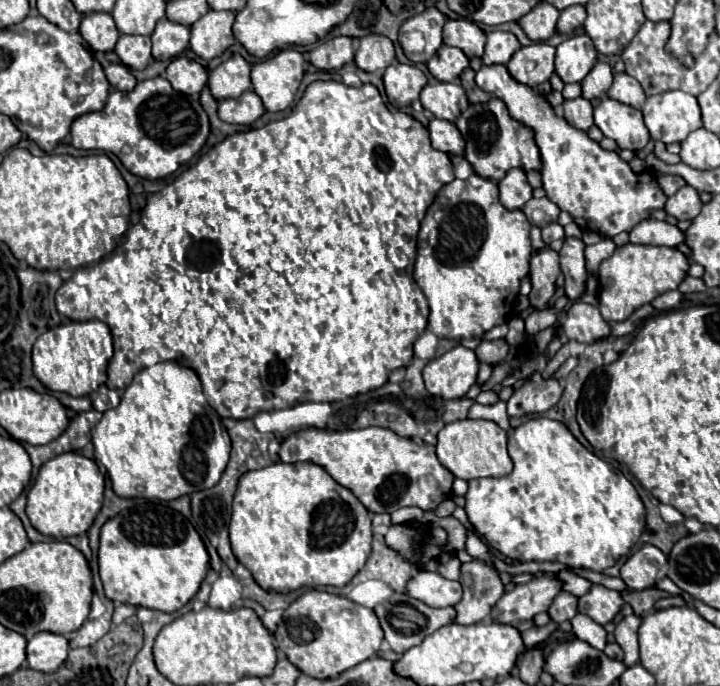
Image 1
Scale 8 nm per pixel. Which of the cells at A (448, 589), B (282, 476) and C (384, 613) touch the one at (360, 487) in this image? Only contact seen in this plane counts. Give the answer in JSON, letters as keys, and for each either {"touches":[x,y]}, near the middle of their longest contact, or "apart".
{"A":"apart","B":{"touches":[333,479]},"C":"apart"}

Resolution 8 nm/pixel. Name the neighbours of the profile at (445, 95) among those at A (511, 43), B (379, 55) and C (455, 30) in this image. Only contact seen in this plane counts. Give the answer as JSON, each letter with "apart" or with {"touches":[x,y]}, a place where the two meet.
{"A":"apart","B":"apart","C":"apart"}

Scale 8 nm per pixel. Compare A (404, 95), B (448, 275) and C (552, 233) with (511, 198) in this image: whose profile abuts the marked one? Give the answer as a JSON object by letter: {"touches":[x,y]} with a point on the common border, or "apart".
{"A":"apart","B":{"touches":[502,203]},"C":"apart"}

